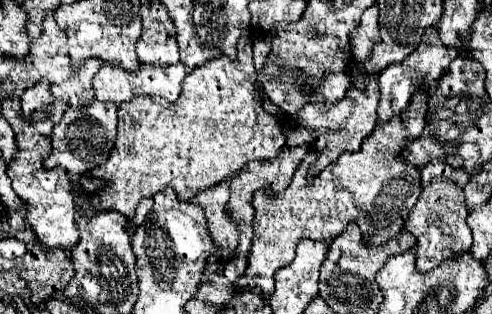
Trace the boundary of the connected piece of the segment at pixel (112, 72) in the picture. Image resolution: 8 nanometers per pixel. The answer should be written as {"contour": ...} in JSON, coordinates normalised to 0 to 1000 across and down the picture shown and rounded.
{"contour":[[[211,197],[207,217],[199,223],[199,236],[191,242],[195,318],[248,331],[248,325],[272,312],[276,299],[321,299],[321,306],[337,306],[337,312],[350,306],[346,318],[354,325],[370,287],[374,242],[378,242],[378,210],[370,210],[370,197],[362,197],[354,210],[289,210],[289,197],[285,197],[280,236],[264,236],[240,210],[224,210],[220,197]]]}

